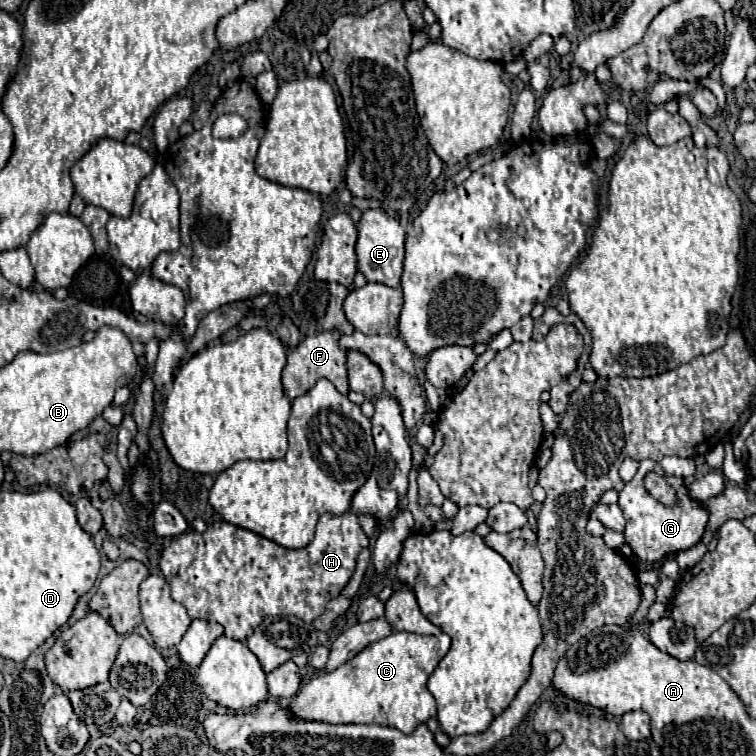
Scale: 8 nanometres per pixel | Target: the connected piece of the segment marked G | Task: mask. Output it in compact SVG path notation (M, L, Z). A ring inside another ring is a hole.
M643 460L639 464L639 470L633 476L633 480L629 484L625 484L625 488L619 492L619 506L621 506L623 516L627 520L625 542L631 546L633 554L641 562L649 562L649 564L651 562L661 562L667 554L681 552L681 550L687 550L687 548L699 544L701 542L701 536L705 532L707 520L709 520L707 508L689 496L689 490L685 486L683 478L665 474L663 468L659 466L659 462L655 462L655 460ZM651 470L657 472L657 474L661 474L661 476L665 476L665 480L677 490L677 496L679 496L677 506L667 508L667 506L659 504L655 498L651 498L647 494L647 490L643 488L643 476L647 472L651 472Z

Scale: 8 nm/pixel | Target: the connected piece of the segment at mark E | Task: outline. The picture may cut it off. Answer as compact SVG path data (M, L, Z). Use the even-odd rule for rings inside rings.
M381 208L365 210L363 218L357 226L359 226L359 238L357 238L355 248L357 248L359 272L363 272L369 282L381 282L391 288L401 288L406 237L403 226Z

